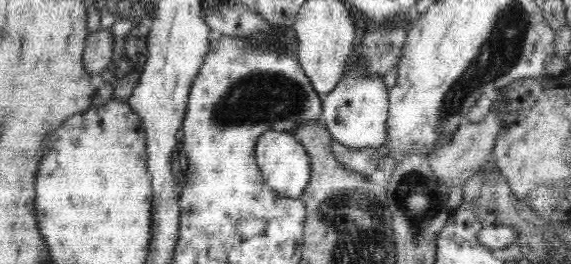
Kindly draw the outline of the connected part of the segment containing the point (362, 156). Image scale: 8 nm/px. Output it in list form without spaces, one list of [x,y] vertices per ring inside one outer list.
[[[337,140],[331,144],[333,156],[345,170],[368,176],[378,169],[379,159],[383,157],[381,148],[366,147],[365,149],[349,148]]]

